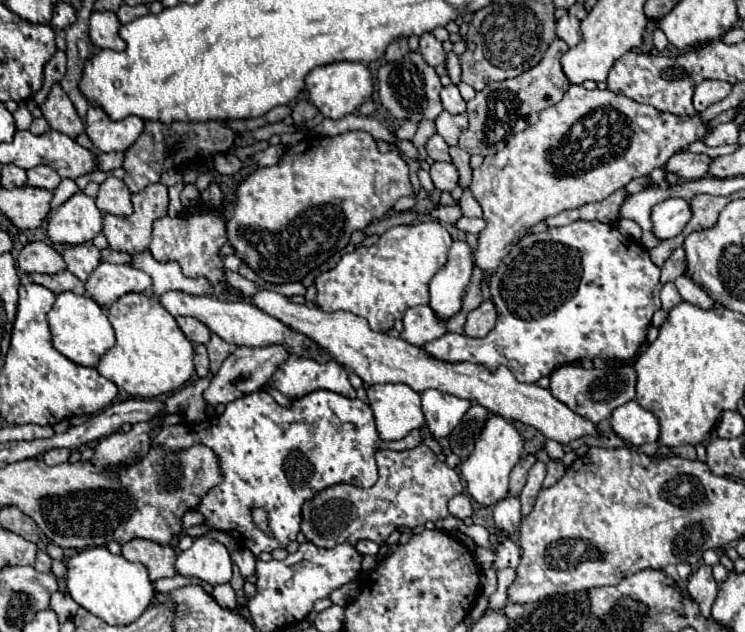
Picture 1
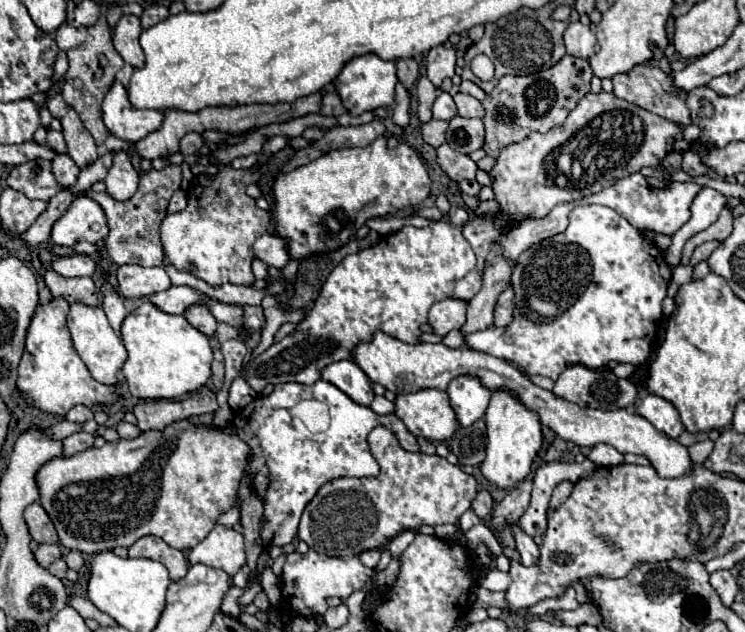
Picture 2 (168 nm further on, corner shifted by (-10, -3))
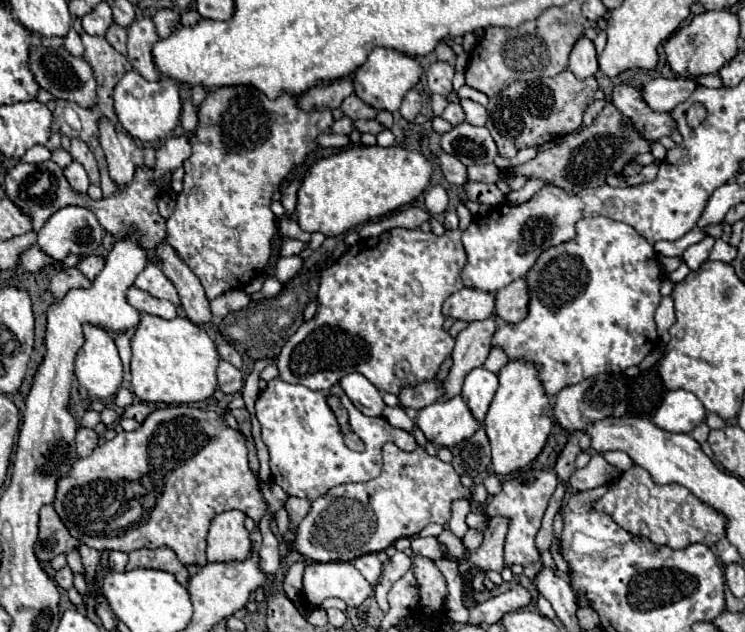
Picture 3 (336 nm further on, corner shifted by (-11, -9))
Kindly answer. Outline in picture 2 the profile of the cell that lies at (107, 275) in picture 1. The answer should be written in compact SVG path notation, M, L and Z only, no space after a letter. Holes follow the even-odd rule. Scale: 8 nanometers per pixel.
M121 265L115 269L115 277L119 293L125 299L143 299L171 287L169 275L161 267Z

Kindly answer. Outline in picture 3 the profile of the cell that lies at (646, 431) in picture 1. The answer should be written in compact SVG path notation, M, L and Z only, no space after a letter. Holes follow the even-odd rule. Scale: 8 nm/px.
M684 389L668 391L660 409L654 413L654 423L670 433L690 433L702 421L706 421L702 401Z

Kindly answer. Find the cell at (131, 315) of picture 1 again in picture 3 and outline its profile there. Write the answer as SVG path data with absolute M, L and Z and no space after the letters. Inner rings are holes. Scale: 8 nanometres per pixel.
M142 315L140 325L136 327L136 333L132 337L132 389L140 401L148 401L148 403L204 401L212 397L218 387L218 381L216 381L218 361L220 357L214 341L208 337L208 333L200 325L194 325L186 317L174 317L168 321L156 315Z

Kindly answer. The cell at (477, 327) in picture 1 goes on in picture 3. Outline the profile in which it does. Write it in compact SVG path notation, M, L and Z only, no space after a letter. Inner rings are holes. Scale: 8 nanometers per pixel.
M516 279L496 293L496 315L506 323L518 323L528 313L528 283Z

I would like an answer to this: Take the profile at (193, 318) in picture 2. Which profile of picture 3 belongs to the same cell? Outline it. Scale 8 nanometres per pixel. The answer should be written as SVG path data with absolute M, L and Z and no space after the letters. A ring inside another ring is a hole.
M162 241L160 245L156 245L156 257L160 261L160 269L164 271L164 275L178 289L186 317L198 325L210 323L212 313L210 313L210 301L206 299L204 287L198 281L198 277L192 273L192 269L178 257L176 249L172 249L168 241Z

